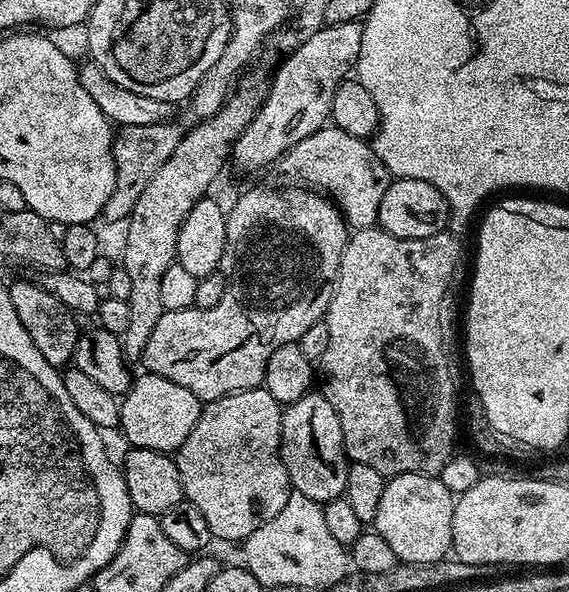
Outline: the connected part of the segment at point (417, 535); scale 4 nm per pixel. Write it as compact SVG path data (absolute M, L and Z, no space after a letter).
M402 474L391 477L382 490L374 530L386 538L390 550L402 564L438 562L452 552L452 523L454 522L454 493L446 490L436 476Z

